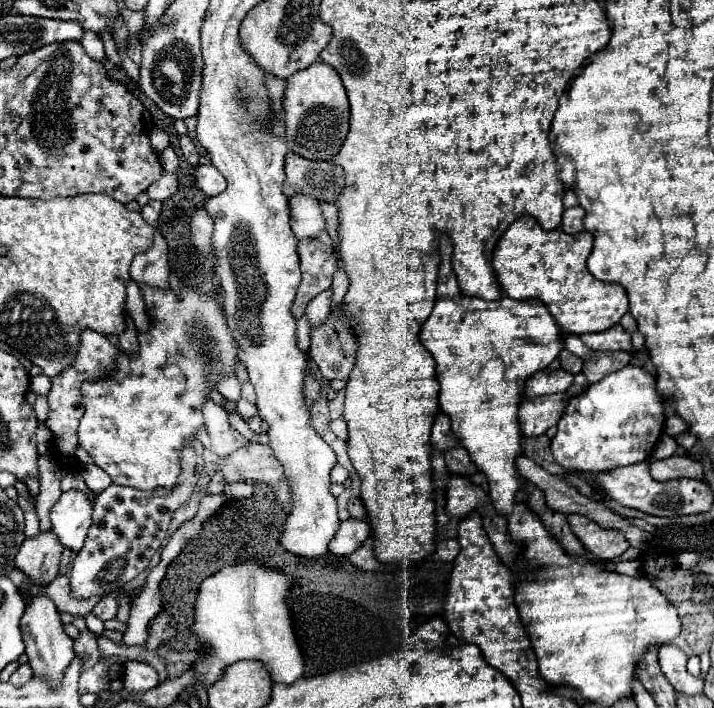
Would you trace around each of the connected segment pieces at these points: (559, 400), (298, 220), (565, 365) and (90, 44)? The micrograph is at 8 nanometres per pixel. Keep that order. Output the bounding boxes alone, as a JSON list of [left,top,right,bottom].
[[519,394,567,436],[289,194,325,238],[559,348,583,374],[81,34,105,62]]

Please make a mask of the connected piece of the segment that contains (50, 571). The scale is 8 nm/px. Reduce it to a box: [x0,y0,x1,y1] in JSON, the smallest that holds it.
[15,532,63,586]

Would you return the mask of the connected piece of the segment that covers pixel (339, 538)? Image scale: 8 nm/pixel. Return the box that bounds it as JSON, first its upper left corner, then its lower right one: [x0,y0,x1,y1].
[329,518,369,556]

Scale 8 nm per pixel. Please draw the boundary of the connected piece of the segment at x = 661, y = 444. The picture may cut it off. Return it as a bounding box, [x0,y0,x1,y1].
[653,434,677,460]

